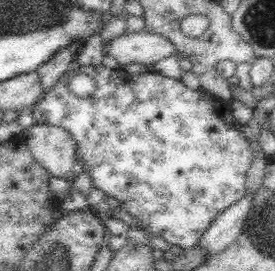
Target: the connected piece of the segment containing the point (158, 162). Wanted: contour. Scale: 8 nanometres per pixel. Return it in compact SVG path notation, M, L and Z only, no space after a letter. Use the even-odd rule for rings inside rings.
M74 65L68 72L64 72L60 76L61 80L46 94L38 96L36 104L32 108L33 117L38 124L48 124L50 126L59 126L68 131L76 143L78 143L78 155L77 170L79 168L86 168L91 178L92 185L102 189L107 196L114 197L121 207L126 209L134 218L138 218L140 222L150 228L151 232L156 236L162 236L168 244L171 246L180 246L182 249L191 249L198 244L198 240L202 238L202 234L208 230L208 226L213 220L228 207L231 207L235 202L238 202L247 191L246 185L246 172L248 171L250 164L252 163L252 156L254 155L250 149L248 138L244 137L242 132L244 131L243 125L239 123L238 126L234 126L234 118L232 118L232 110L230 110L230 104L224 104L220 100L216 100L215 96L208 96L206 92L202 93L201 89L190 90L187 88L179 78L166 77L158 72L145 72L139 74L128 74L125 69L111 68L106 65ZM76 72L86 73L92 78L97 80L97 90L100 90L98 98L100 100L94 100L94 106L66 106L64 104L64 98L60 98L60 92L64 96L64 88L68 88L68 82L72 80L71 76Z

